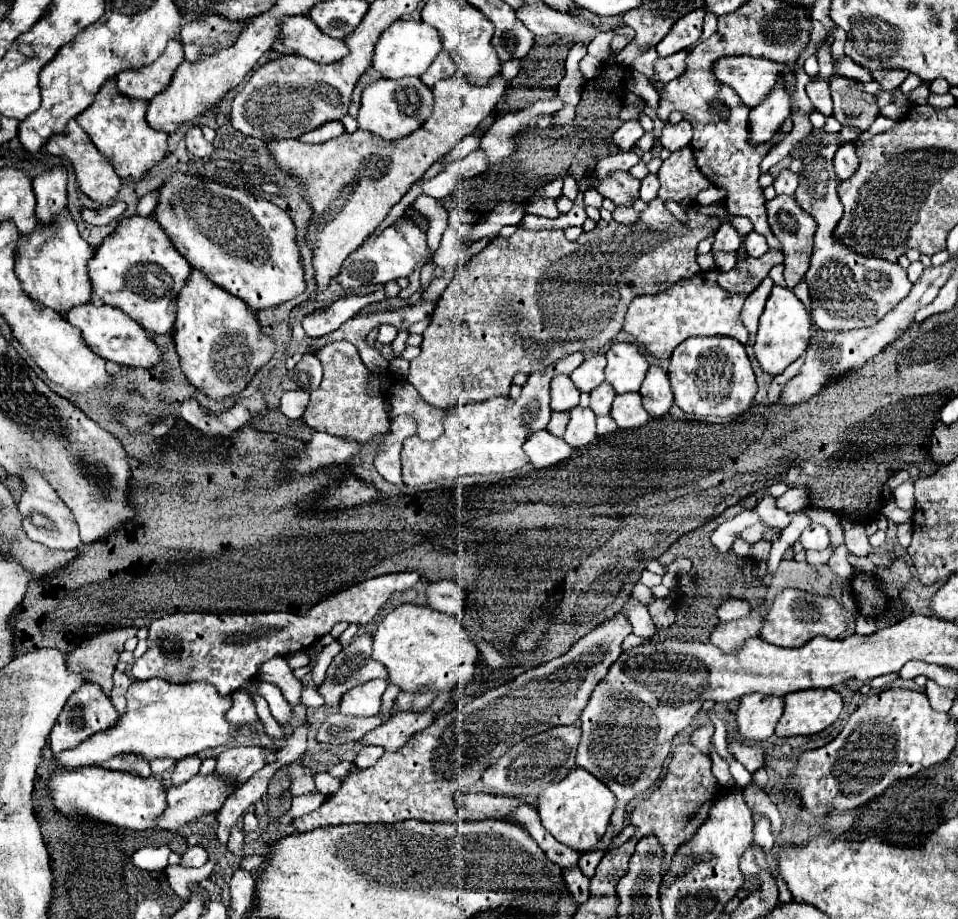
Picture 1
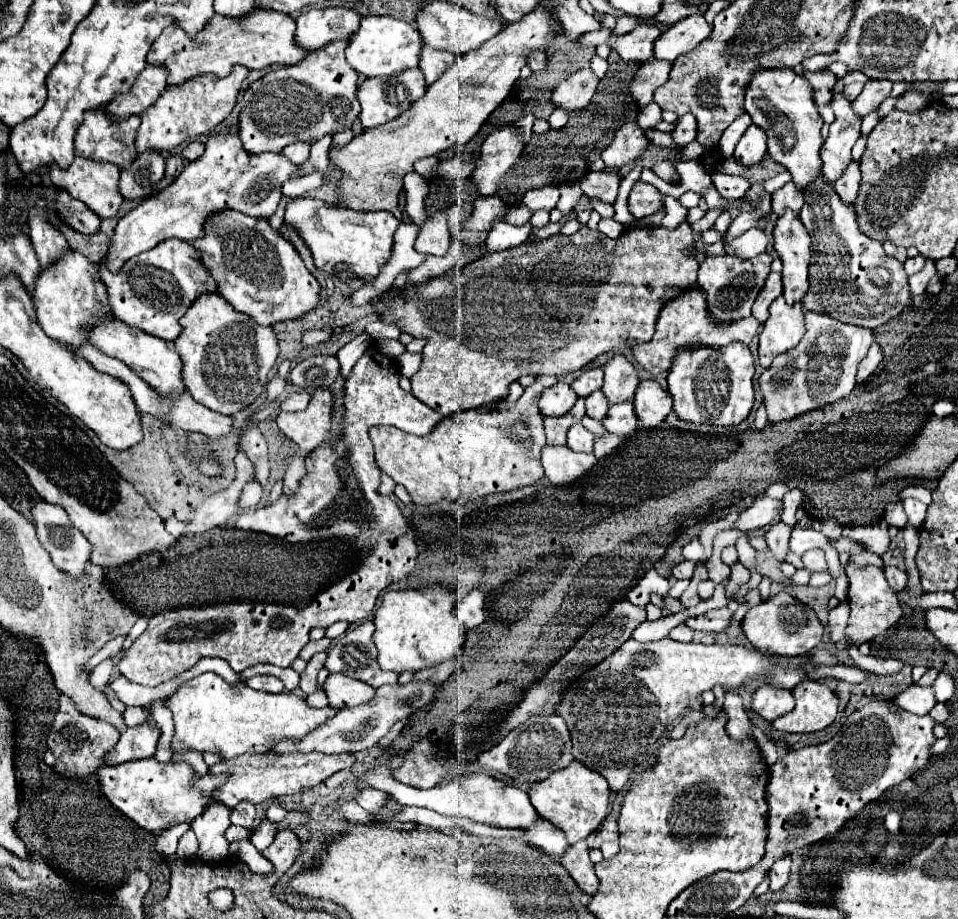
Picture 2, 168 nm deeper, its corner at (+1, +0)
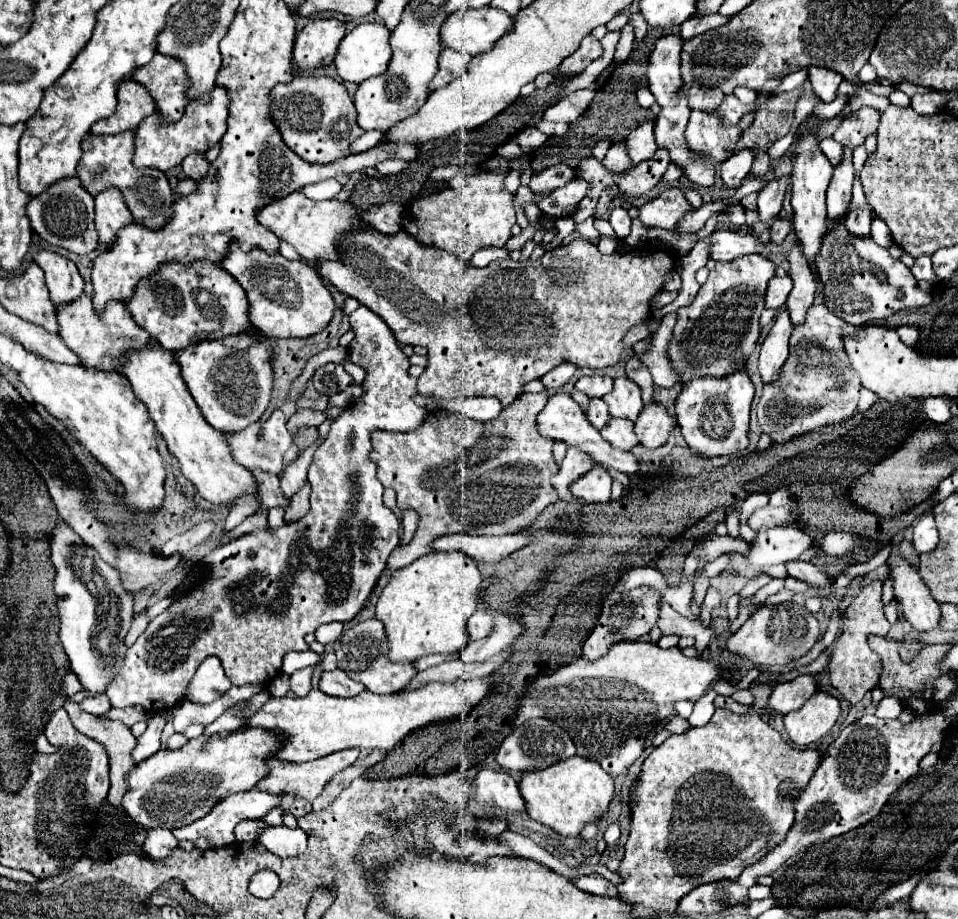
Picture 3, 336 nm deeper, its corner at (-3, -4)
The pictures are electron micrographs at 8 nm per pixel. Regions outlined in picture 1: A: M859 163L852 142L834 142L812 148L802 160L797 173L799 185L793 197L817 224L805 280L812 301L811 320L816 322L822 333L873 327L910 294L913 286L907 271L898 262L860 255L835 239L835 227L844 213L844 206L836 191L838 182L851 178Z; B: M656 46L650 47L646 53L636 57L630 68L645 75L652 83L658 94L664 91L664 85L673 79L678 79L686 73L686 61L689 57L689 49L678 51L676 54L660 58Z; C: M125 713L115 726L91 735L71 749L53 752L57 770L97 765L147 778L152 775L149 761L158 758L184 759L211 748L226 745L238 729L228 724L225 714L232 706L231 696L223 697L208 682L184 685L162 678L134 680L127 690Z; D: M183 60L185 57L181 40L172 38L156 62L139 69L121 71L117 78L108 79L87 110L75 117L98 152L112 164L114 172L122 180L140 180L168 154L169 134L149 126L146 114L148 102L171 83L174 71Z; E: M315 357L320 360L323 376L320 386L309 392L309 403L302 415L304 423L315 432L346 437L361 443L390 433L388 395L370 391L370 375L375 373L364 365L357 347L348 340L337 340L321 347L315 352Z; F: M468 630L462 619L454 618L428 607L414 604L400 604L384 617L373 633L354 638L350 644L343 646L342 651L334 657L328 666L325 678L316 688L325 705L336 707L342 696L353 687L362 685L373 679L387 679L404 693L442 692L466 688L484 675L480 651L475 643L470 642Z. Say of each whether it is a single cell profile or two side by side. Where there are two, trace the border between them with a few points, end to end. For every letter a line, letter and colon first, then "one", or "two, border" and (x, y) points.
A: two, border (839, 144), (832, 162), (836, 178), (839, 181)
B: two, border (659, 58), (653, 63), (653, 66), (655, 76), (662, 84)
C: two, border (148, 762), (134, 754), (126, 754), (124, 756), (116, 756), (100, 765)
D: two, border (117, 78), (116, 88), (121, 93), (127, 97), (138, 98), (147, 102)
E: one
F: two, border (372, 633), (370, 644), (371, 656), (383, 666), (387, 678)

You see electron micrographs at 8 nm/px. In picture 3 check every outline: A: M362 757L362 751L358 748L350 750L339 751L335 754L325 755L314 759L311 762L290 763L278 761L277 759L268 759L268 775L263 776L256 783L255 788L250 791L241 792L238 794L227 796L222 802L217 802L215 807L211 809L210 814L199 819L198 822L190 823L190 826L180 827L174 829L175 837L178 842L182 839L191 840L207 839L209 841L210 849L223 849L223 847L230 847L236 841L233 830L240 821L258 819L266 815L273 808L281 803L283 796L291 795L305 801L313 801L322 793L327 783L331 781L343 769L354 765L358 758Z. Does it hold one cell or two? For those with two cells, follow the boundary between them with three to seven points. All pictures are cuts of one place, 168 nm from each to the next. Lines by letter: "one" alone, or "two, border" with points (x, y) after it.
A: two, border (253, 788), (276, 796), (282, 796)

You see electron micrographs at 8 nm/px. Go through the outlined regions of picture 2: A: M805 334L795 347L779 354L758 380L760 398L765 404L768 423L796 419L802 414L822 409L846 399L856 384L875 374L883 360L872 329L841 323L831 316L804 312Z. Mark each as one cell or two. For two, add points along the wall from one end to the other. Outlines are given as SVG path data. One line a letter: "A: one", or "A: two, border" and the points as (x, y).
A: two, border (874, 343), (857, 366), (855, 374), (856, 383)

